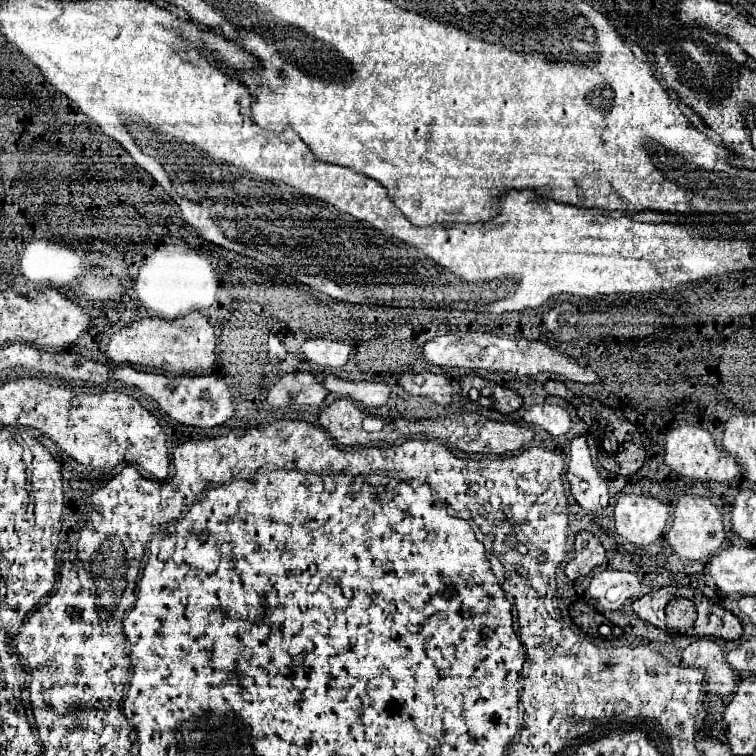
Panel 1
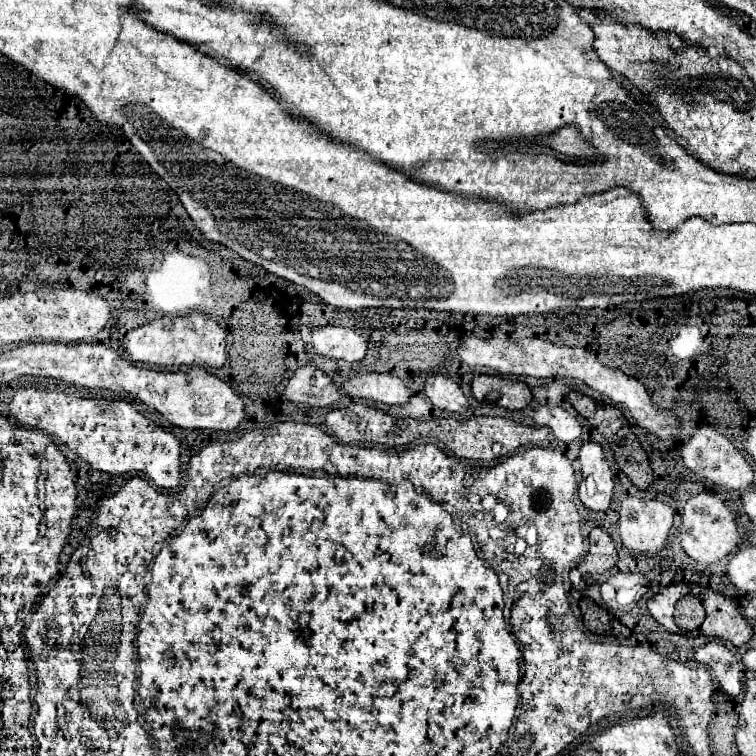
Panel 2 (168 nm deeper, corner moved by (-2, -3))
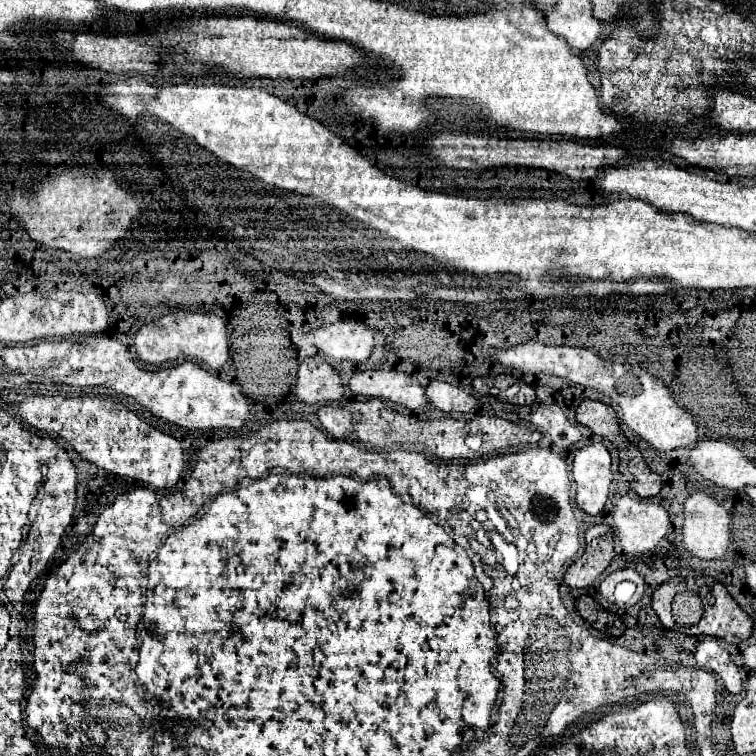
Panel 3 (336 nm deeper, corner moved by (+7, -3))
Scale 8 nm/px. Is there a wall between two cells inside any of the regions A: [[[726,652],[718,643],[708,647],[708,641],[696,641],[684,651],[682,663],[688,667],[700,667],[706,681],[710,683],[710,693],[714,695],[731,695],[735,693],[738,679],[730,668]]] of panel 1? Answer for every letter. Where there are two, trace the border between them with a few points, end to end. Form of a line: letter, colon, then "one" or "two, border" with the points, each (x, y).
A: one

